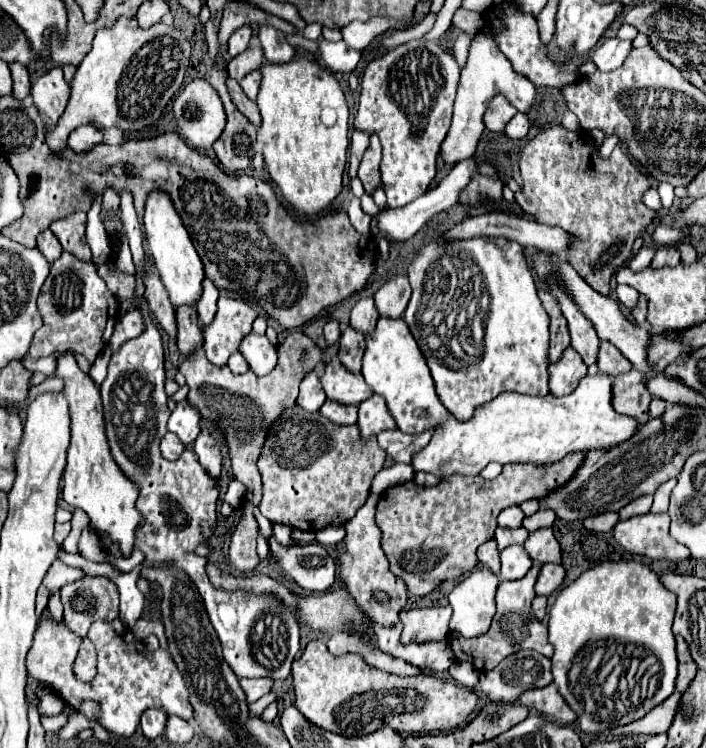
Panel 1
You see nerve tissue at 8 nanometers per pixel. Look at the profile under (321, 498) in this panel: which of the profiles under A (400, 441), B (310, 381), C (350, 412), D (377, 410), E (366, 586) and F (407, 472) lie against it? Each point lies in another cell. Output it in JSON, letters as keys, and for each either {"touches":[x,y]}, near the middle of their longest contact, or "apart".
{"A":{"touches":[380,446]},"B":{"touches":[305,409]},"C":{"touches":[333,421]},"D":{"touches":[361,435]},"E":{"touches":[357,509]},"F":{"touches":[372,480]}}

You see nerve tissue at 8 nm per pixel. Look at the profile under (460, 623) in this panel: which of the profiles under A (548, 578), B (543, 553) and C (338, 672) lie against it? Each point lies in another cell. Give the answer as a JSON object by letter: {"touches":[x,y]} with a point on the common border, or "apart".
{"A":"apart","B":"apart","C":"apart"}

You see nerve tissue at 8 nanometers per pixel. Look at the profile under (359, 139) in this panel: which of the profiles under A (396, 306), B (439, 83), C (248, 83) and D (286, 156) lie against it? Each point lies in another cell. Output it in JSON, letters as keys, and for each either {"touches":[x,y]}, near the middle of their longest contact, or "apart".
{"A":"apart","B":{"touches":[363,132]},"C":"apart","D":{"touches":[347,155]}}

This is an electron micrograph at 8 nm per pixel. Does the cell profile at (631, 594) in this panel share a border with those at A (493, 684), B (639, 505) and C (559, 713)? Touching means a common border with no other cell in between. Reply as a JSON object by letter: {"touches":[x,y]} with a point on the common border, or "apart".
{"A":{"touches":[550,670]},"B":"apart","C":{"touches":[565,699]}}

